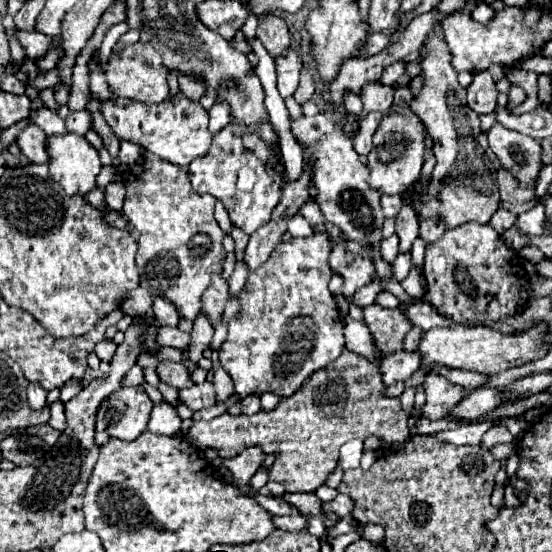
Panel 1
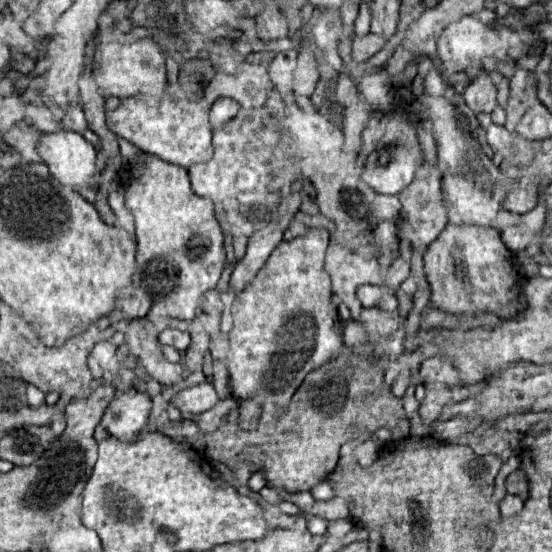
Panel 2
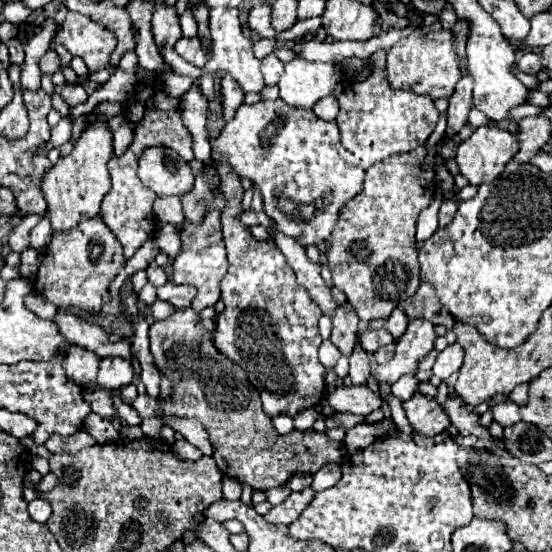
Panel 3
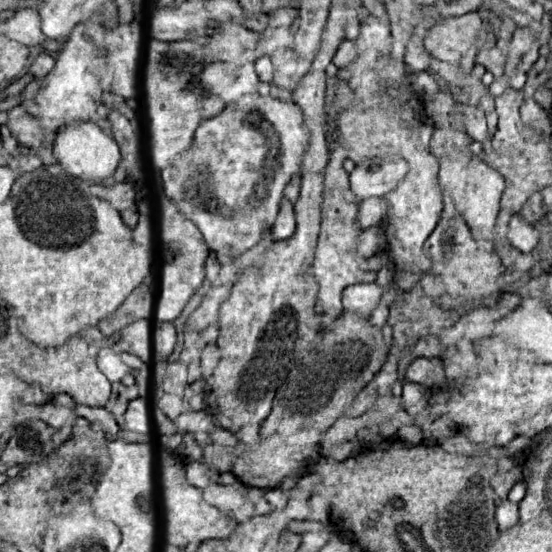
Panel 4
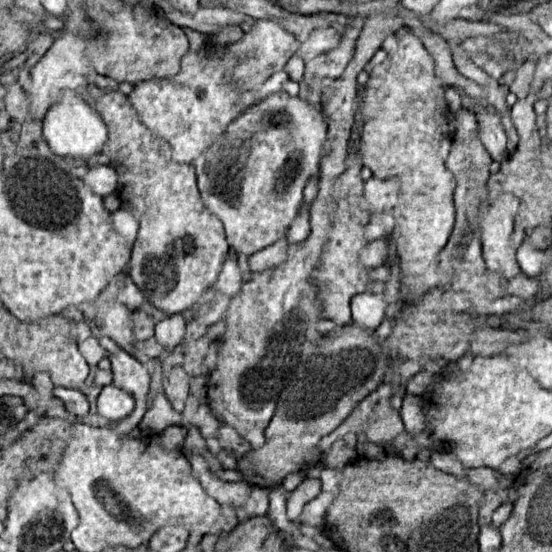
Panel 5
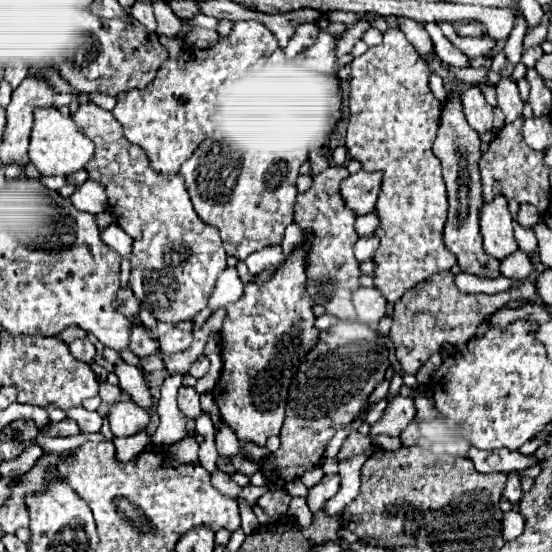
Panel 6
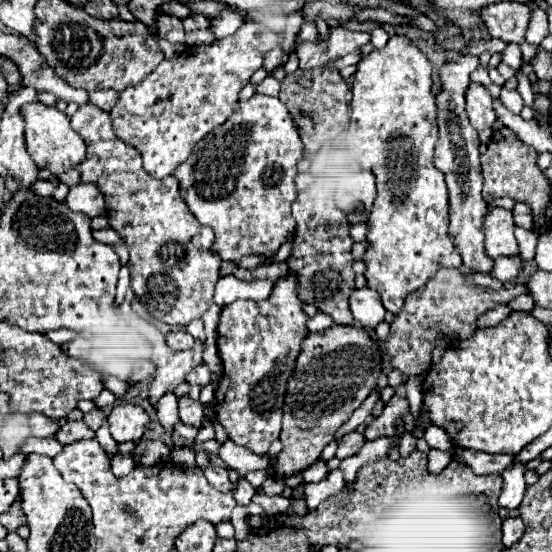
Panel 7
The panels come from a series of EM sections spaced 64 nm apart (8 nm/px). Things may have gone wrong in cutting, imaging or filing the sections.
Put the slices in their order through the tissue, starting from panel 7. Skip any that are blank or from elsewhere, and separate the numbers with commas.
7, 6, 5, 4, 3, 2, 1

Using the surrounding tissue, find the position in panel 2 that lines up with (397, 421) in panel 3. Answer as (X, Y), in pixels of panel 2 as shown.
(154, 421)

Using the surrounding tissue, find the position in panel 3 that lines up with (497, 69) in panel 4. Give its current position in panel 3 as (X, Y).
(48, 69)

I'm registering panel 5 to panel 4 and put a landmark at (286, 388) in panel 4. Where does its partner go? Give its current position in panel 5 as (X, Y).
(292, 390)

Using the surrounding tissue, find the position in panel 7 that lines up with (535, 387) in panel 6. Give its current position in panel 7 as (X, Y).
(535, 387)

